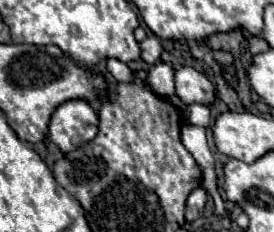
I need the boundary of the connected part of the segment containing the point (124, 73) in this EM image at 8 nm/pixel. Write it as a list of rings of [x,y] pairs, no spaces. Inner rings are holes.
[[[108,58],[108,72],[118,80],[118,82],[134,82],[134,70],[120,62],[120,60],[112,60]]]

